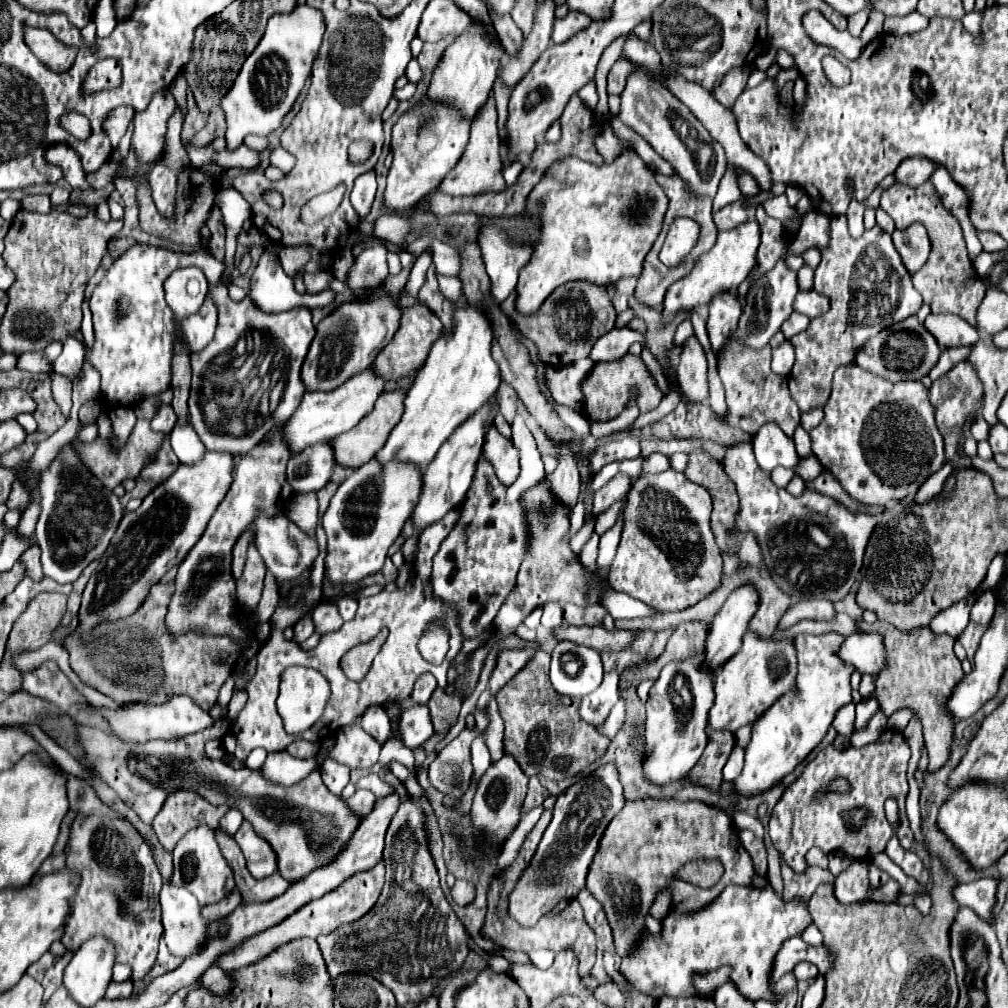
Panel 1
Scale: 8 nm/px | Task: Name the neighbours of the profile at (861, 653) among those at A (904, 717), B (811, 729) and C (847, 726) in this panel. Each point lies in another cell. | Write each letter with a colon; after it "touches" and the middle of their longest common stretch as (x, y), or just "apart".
A: apart
B: touches (840, 659)
C: apart

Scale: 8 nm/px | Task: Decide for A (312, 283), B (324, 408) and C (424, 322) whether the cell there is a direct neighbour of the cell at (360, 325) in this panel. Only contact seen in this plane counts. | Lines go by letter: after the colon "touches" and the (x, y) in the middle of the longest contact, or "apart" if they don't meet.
A: apart
B: touches (338, 385)
C: touches (398, 321)

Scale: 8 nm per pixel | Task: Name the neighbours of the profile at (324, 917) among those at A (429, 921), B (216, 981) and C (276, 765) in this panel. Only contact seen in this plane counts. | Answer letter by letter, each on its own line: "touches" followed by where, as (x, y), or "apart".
A: touches (367, 912)
B: touches (220, 968)
C: apart

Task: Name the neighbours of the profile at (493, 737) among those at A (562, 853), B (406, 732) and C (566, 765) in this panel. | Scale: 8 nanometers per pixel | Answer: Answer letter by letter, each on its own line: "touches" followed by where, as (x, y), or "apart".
A: apart
B: apart
C: touches (503, 723)

